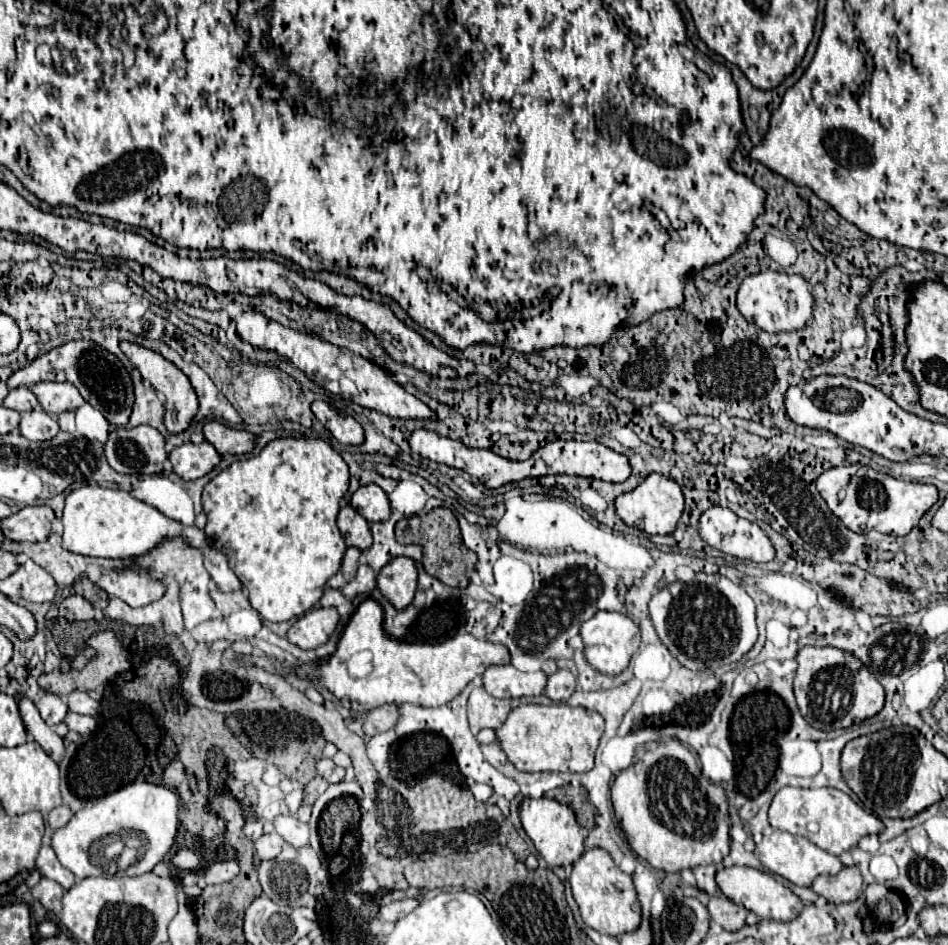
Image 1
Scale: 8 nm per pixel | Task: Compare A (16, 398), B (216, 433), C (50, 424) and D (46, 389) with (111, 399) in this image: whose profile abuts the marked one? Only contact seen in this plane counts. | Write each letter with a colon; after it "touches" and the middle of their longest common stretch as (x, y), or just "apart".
A: touches (20, 386)
B: apart
C: apart
D: touches (63, 381)

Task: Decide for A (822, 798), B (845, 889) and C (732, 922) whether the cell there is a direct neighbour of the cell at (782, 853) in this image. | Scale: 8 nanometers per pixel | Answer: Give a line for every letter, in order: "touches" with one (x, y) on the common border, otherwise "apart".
A: touches (810, 841)
B: touches (827, 874)
C: apart

